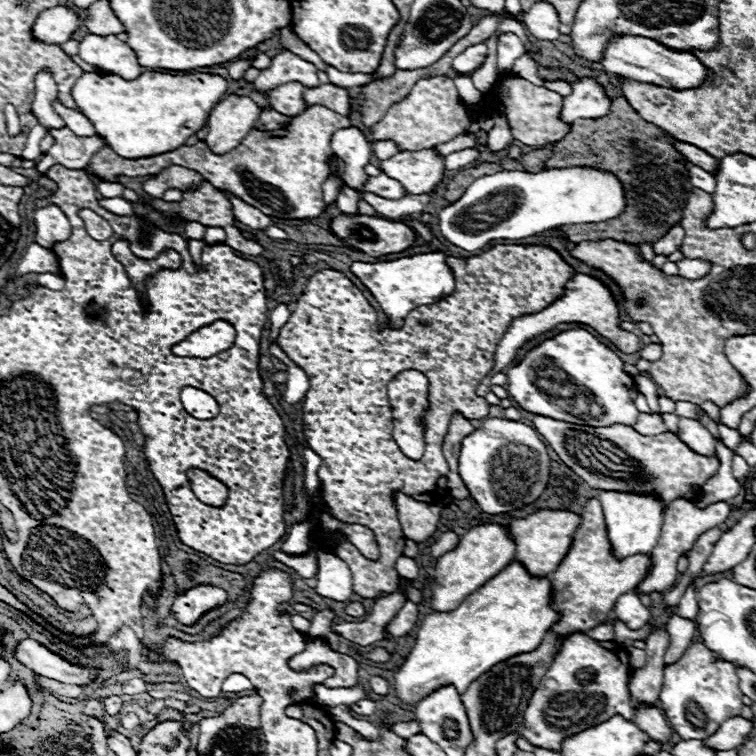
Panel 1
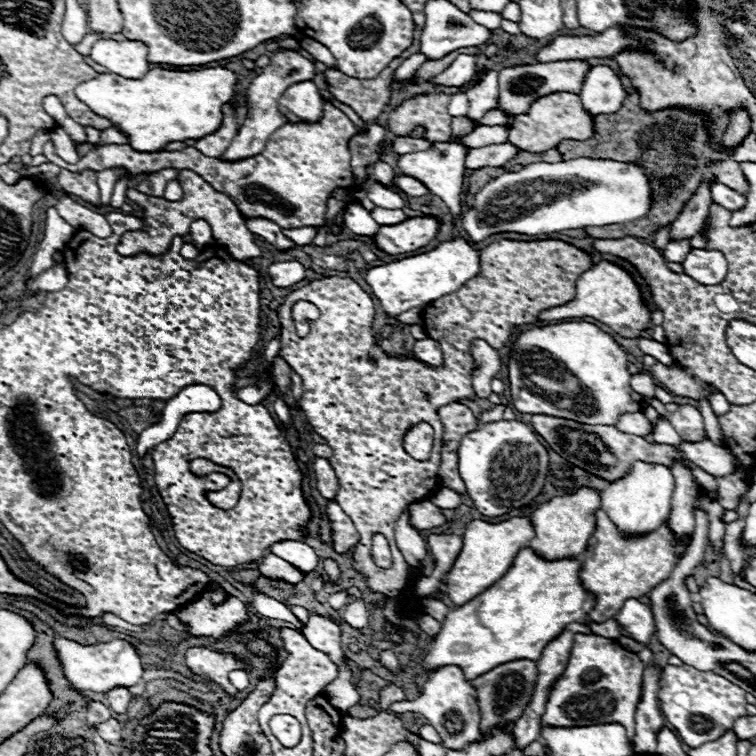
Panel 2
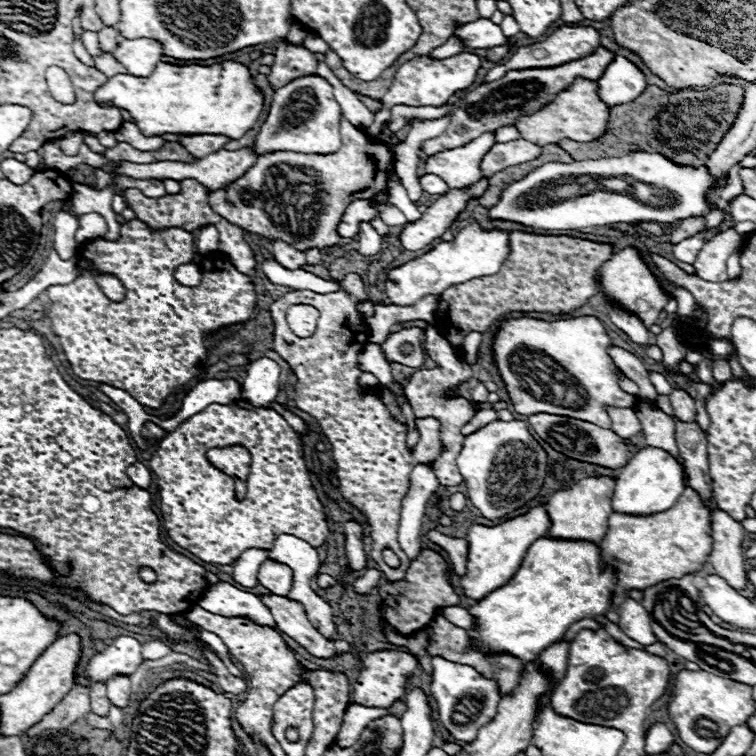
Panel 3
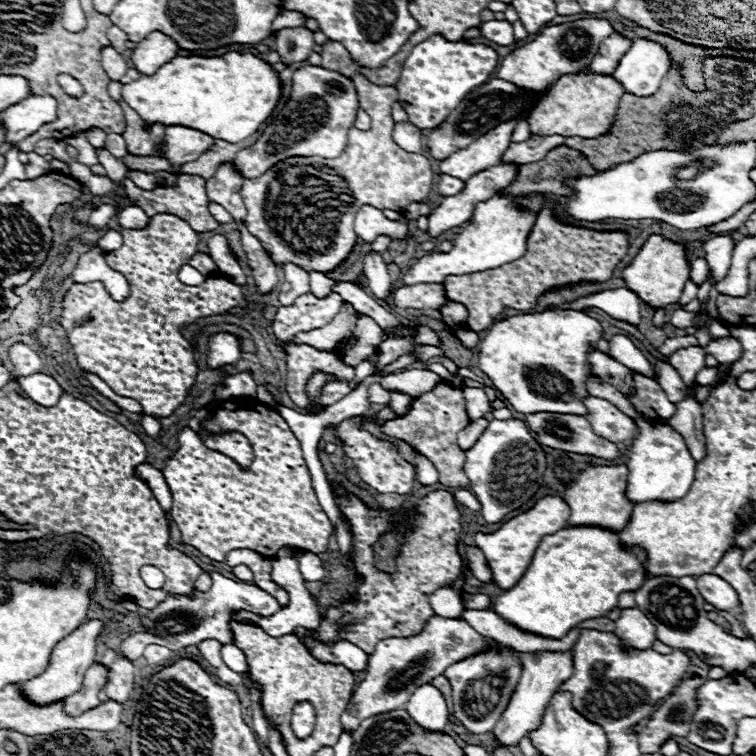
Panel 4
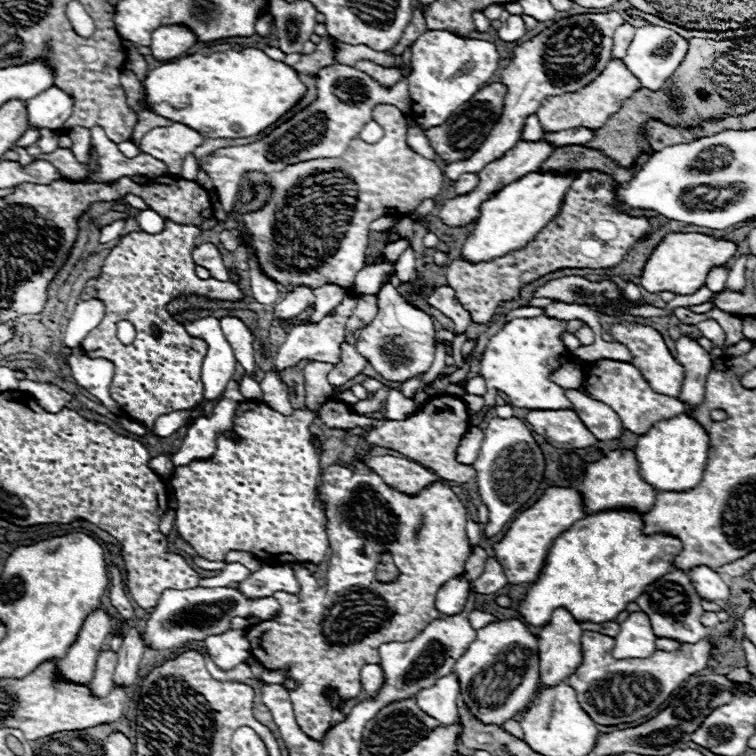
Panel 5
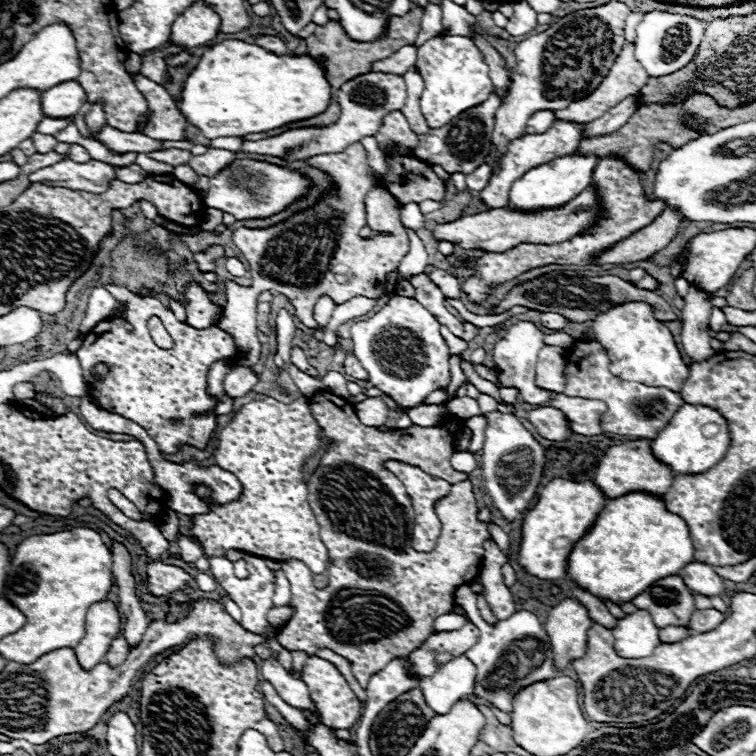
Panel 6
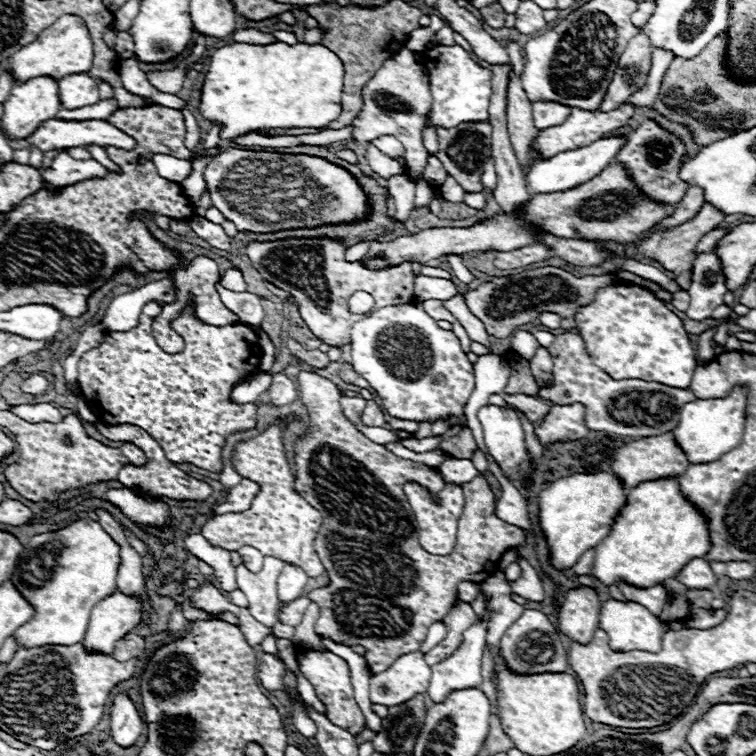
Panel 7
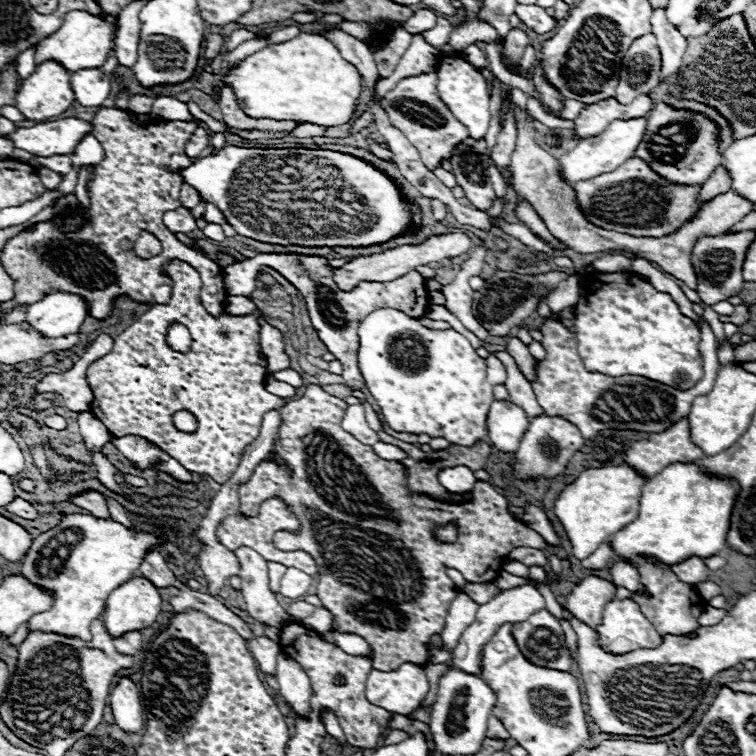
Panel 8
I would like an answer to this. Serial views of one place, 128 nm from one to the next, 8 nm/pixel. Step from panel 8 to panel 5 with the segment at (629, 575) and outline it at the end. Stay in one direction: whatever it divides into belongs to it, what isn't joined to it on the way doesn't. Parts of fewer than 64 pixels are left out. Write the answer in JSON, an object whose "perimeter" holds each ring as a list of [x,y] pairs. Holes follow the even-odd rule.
{"perimeter":[[[678,570],[664,574],[664,578],[658,578],[656,582],[652,582],[652,586],[648,586],[644,590],[644,594],[640,594],[640,598],[636,598],[636,604],[640,606],[640,610],[646,612],[652,622],[654,634],[658,638],[672,638],[682,644],[700,642],[710,636],[710,630],[706,626],[702,626],[702,622],[700,622],[700,616],[704,614],[700,602],[702,602],[702,598],[696,594],[696,588],[692,586],[690,578]]]}

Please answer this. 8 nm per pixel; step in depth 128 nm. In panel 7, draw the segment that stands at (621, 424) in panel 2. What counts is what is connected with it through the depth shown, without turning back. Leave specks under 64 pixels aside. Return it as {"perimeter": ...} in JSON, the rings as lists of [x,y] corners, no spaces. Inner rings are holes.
{"perimeter":[[[580,402],[568,406],[552,404],[550,414],[542,422],[538,422],[536,434],[544,444],[556,440],[584,438],[590,434],[590,430],[584,424],[584,414],[586,414],[586,406]]]}

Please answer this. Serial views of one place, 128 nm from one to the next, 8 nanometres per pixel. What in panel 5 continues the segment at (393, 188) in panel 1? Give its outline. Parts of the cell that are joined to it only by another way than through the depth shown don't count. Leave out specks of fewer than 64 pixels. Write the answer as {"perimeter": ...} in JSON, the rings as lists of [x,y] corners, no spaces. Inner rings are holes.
{"perimeter":[[[464,174],[454,182],[454,190],[456,190],[456,194],[468,194],[470,190],[474,190],[476,184],[478,184],[476,174]]]}

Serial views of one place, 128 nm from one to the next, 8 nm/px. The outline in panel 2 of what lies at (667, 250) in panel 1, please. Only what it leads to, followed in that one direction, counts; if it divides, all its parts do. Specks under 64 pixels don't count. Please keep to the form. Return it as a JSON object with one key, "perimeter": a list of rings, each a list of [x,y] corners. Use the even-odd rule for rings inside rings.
{"perimeter":[[[702,182],[700,190],[696,190],[696,194],[688,200],[688,204],[680,212],[680,216],[672,222],[670,240],[676,242],[676,240],[682,240],[682,238],[692,238],[700,230],[700,226],[704,224],[710,202],[712,202],[710,188],[708,188],[706,182]]]}

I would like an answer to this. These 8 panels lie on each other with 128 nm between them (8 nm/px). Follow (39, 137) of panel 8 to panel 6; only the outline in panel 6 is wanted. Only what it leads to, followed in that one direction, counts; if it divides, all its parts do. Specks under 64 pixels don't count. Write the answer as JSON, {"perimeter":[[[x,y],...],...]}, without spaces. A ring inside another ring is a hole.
{"perimeter":[[[104,126],[104,130],[94,136],[98,142],[106,144],[110,150],[114,152],[156,152],[160,150],[162,146],[162,140],[152,140],[140,132],[120,132],[116,128],[110,128],[110,126]]]}

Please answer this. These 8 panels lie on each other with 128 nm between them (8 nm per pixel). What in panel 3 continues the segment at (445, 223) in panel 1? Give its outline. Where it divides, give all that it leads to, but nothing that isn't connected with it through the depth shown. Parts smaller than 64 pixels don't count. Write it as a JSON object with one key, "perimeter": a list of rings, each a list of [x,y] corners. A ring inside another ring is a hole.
{"perimeter":[[[632,152],[618,158],[598,158],[598,160],[574,160],[570,164],[560,162],[546,162],[540,168],[528,172],[522,180],[512,182],[508,188],[502,190],[500,200],[488,210],[488,218],[492,220],[510,220],[524,224],[528,228],[540,230],[580,230],[588,226],[604,226],[604,224],[618,224],[618,222],[668,222],[674,224],[676,220],[702,216],[708,206],[704,202],[704,194],[710,186],[712,178],[708,176],[708,168],[682,168],[664,158],[662,154],[648,154],[648,152]],[[598,178],[620,178],[626,182],[642,182],[650,186],[650,200],[644,202],[634,194],[618,194],[606,188],[600,188],[596,182]]]}

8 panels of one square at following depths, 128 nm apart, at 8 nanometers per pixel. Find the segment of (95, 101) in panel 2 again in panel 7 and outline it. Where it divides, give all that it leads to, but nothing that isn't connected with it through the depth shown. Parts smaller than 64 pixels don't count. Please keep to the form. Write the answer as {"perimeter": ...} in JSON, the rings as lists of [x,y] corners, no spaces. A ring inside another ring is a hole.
{"perimeter":[[[232,42],[212,54],[210,70],[204,76],[198,110],[206,120],[222,124],[220,138],[224,140],[266,128],[322,128],[328,122],[336,120],[342,110],[342,80],[344,66],[340,58],[322,44],[298,42],[294,46],[288,46],[284,42],[276,42],[254,46]]]}

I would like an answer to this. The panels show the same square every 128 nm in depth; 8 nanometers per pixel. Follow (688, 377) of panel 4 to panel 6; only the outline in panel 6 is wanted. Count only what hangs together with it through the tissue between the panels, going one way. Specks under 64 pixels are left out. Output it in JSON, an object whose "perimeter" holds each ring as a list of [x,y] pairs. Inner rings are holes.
{"perimeter":[[[690,288],[686,296],[686,306],[680,312],[682,316],[682,348],[692,362],[708,360],[716,350],[710,346],[708,336],[708,316],[712,312],[712,304],[708,304],[708,292],[698,292]]]}

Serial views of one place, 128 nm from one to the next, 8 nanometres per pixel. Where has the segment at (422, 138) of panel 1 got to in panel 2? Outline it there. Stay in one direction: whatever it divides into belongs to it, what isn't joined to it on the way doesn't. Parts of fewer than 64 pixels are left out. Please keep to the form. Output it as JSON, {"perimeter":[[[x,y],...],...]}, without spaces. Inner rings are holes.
{"perimeter":[[[430,92],[418,94],[402,102],[388,114],[386,128],[396,136],[408,136],[416,126],[426,128],[424,140],[448,142],[452,138],[452,116],[448,114],[448,102],[452,94]]]}

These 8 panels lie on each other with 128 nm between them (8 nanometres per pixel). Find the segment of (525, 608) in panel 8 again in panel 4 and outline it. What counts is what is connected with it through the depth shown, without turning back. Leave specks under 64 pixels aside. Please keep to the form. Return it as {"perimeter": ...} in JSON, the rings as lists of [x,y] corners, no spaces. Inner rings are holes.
{"perimeter":[[[430,684],[414,690],[406,704],[406,710],[414,718],[414,722],[428,732],[442,732],[450,716],[444,696]]]}

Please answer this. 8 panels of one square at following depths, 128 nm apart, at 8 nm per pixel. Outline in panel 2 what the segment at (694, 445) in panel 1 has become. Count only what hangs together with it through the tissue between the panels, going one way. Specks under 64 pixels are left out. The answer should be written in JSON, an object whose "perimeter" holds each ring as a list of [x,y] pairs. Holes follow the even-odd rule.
{"perimeter":[[[682,404],[676,412],[668,414],[670,424],[674,426],[674,430],[682,436],[682,440],[688,442],[700,442],[706,438],[706,430],[704,430],[704,420],[700,416],[700,412],[694,406]]]}

